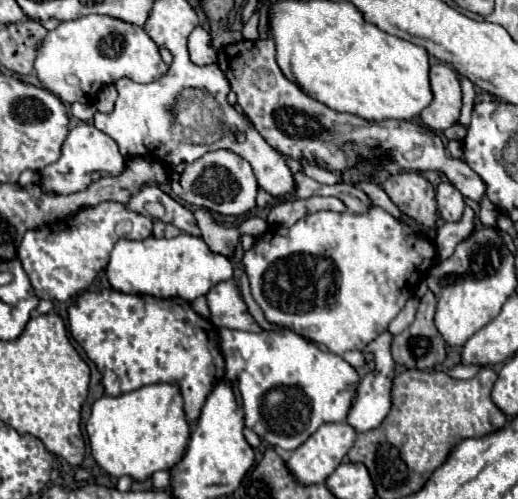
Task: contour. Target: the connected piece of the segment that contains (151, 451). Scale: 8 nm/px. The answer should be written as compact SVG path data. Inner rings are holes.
M150 384L118 398L102 396L92 406L86 432L98 466L116 478L130 476L134 482L146 482L154 472L174 468L190 440L182 396L174 384Z

